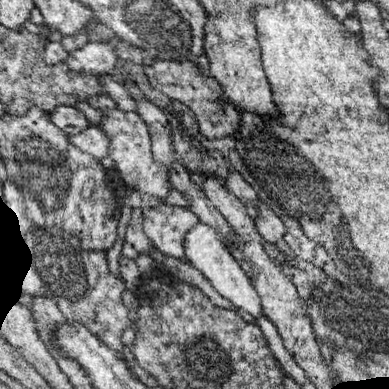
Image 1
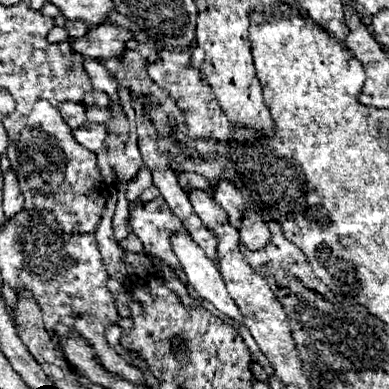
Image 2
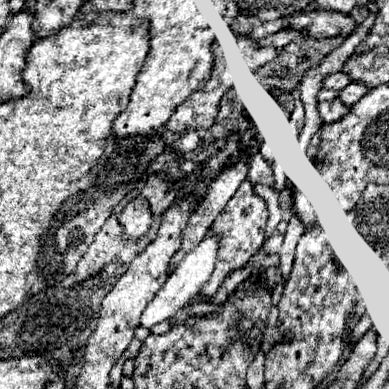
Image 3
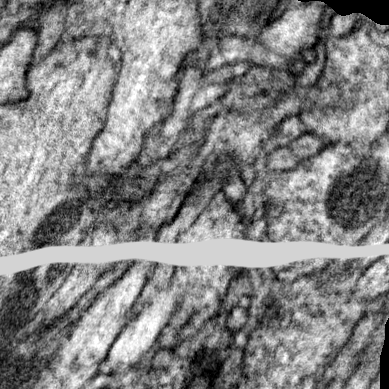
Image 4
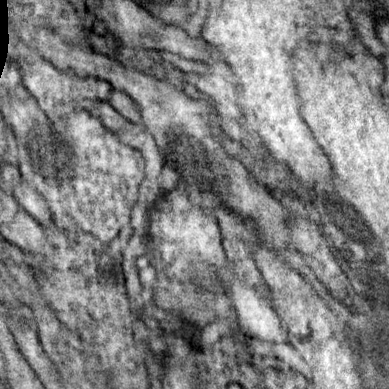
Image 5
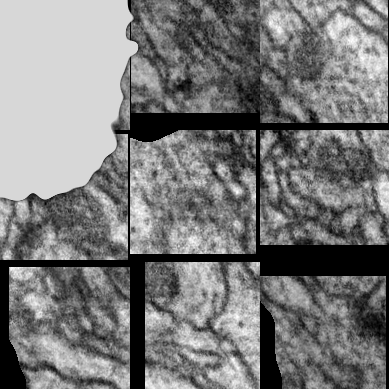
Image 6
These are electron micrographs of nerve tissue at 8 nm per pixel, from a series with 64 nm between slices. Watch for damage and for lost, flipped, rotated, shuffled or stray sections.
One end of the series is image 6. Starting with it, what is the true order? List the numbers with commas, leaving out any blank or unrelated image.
6, 5, 4, 3, 2, 1

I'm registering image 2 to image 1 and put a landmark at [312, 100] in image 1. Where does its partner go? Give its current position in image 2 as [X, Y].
[295, 95]

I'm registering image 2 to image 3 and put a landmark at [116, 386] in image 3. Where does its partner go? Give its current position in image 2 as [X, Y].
[271, 387]

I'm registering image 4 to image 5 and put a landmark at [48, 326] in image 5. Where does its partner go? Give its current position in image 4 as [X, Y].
[335, 371]

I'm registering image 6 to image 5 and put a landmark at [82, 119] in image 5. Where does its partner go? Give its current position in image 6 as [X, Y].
[337, 19]

